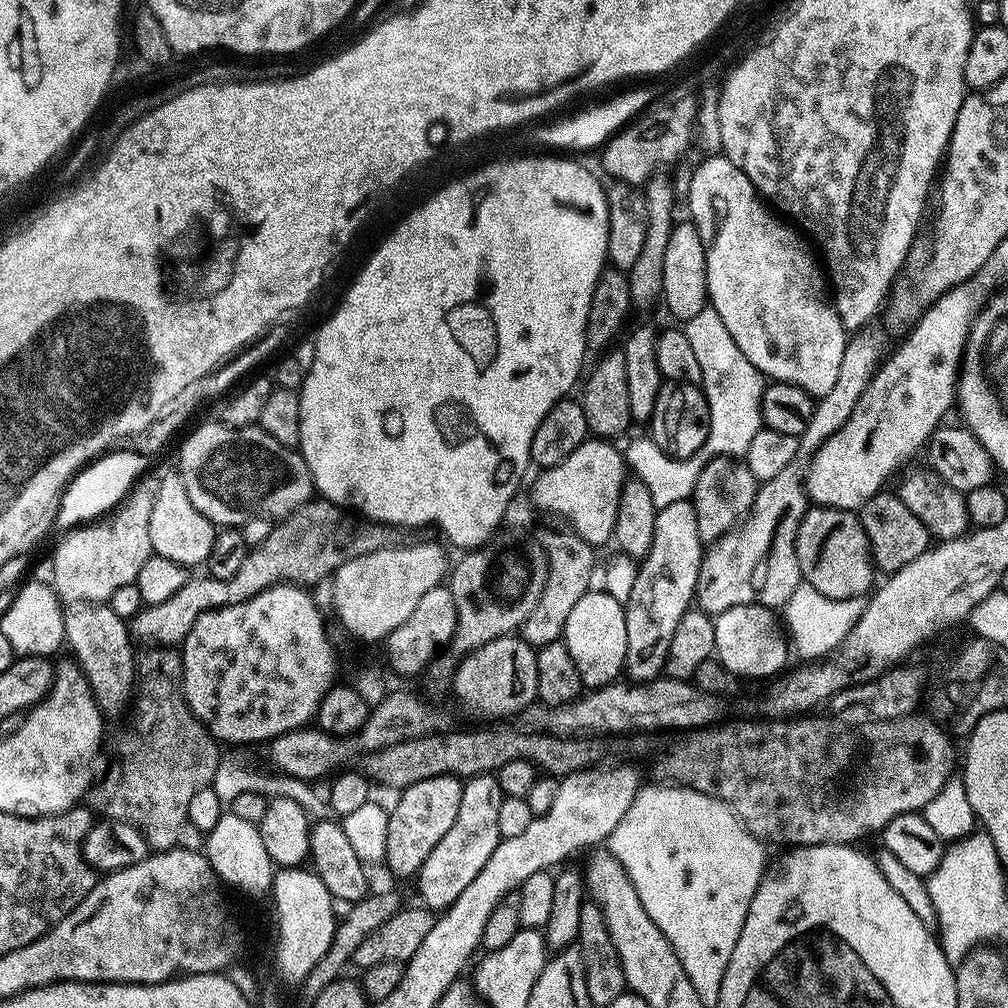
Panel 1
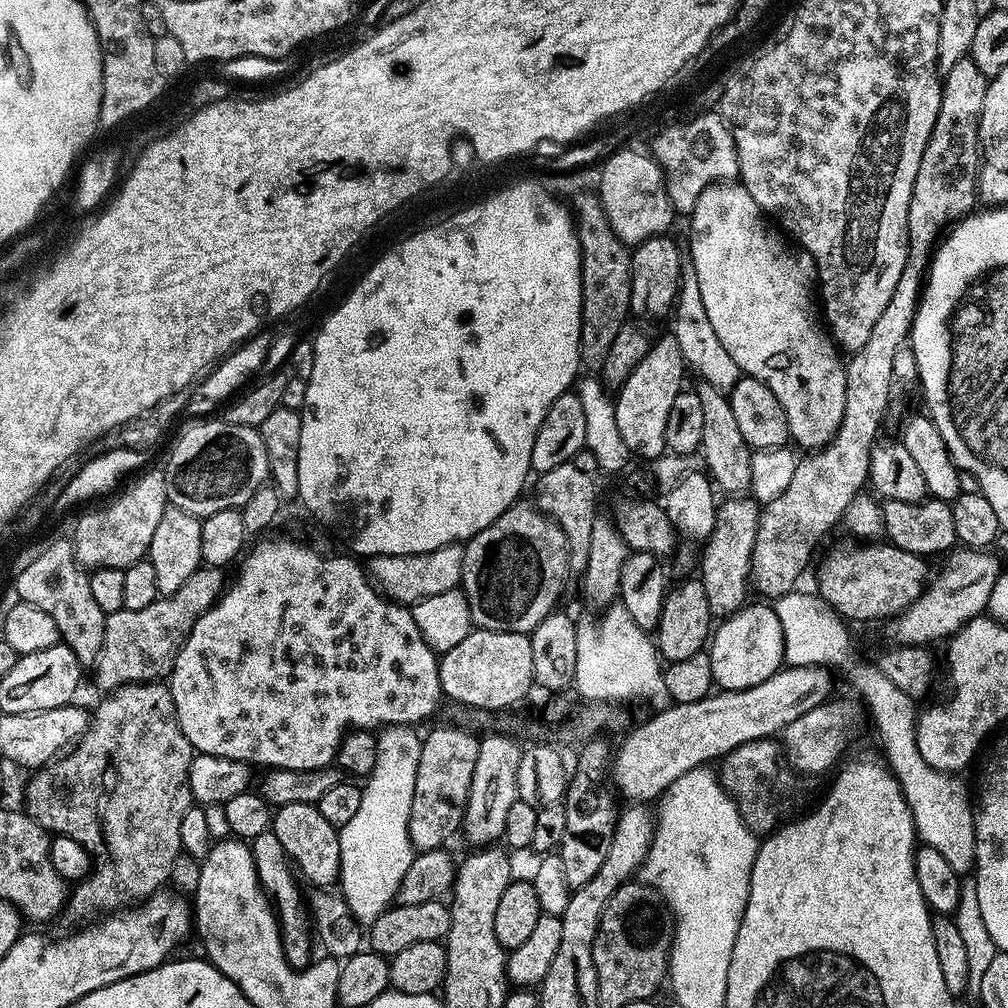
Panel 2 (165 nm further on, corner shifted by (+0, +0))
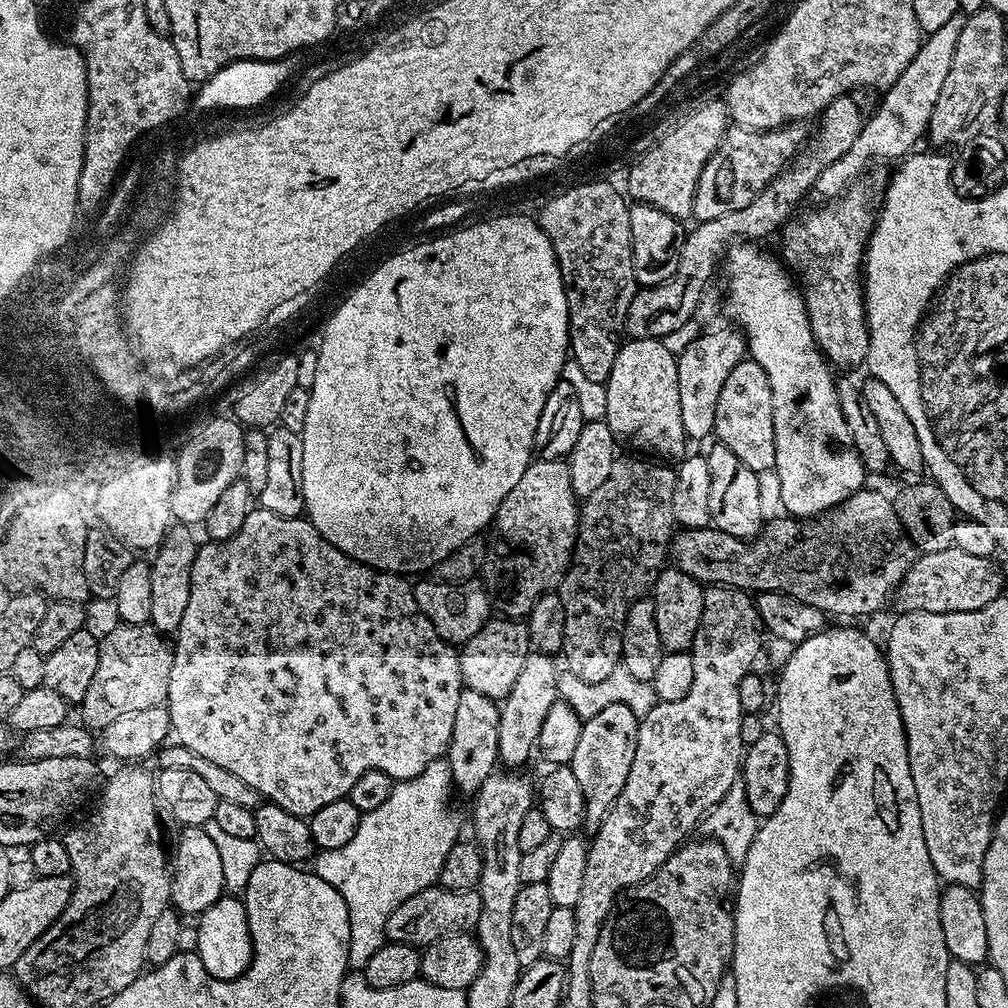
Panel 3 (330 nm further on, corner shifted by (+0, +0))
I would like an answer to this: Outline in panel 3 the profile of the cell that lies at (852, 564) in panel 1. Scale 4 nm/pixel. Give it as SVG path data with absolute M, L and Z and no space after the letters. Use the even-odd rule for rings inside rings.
M955 546L917 555L906 578L896 587L895 611L946 614L982 610L982 606L990 606L1005 591L1004 572L996 562L991 556L977 558L975 554L965 554Z

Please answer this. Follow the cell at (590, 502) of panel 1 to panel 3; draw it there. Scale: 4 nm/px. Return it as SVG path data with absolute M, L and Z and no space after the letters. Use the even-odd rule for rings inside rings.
M871 486L861 488L860 491L855 492L853 496L843 500L837 508L831 508L822 516L800 519L786 515L782 517L781 520L769 520L765 523L763 530L750 540L734 538L734 534L726 534L722 530L718 530L715 526L709 526L707 528L685 528L677 531L675 535L673 535L670 552L674 557L675 567L680 568L686 574L690 574L692 578L700 581L701 585L715 586L718 584L725 584L728 588L743 588L752 594L759 594L762 592L785 592L794 598L798 598L802 602L806 602L810 606L814 606L818 610L822 610L829 617L874 615L887 600L889 603L889 601L895 597L896 587L902 582L902 578L906 578L906 574L918 555L918 550L912 544L912 539L908 537L906 530L902 526L902 522L898 518L895 503L893 503L889 497L887 500L882 493L875 492Z

